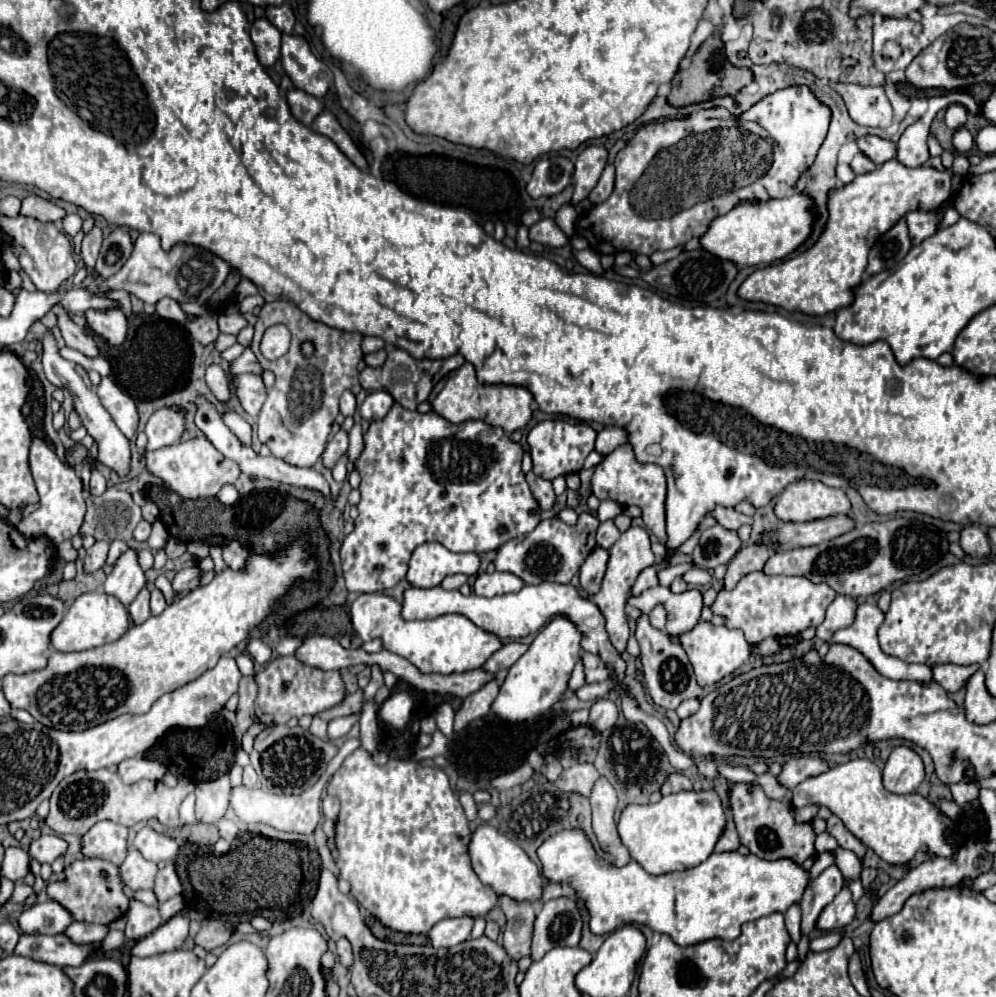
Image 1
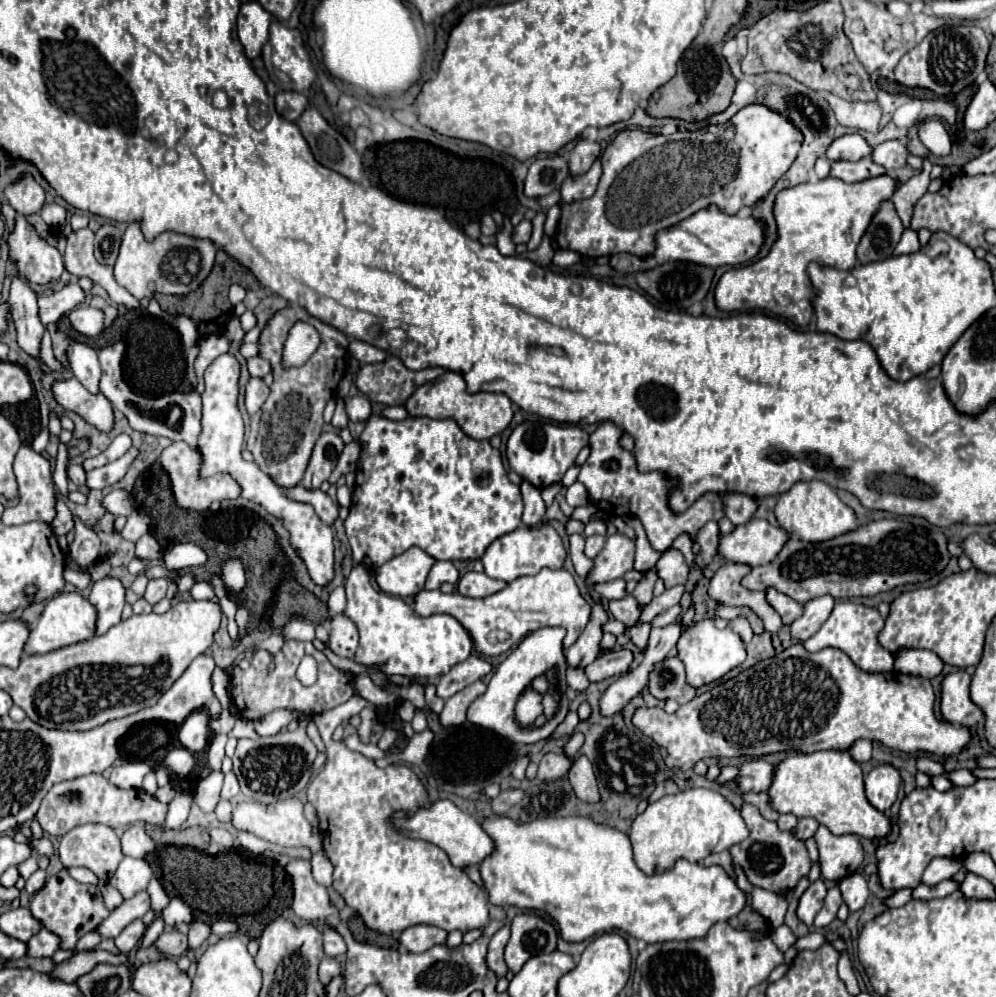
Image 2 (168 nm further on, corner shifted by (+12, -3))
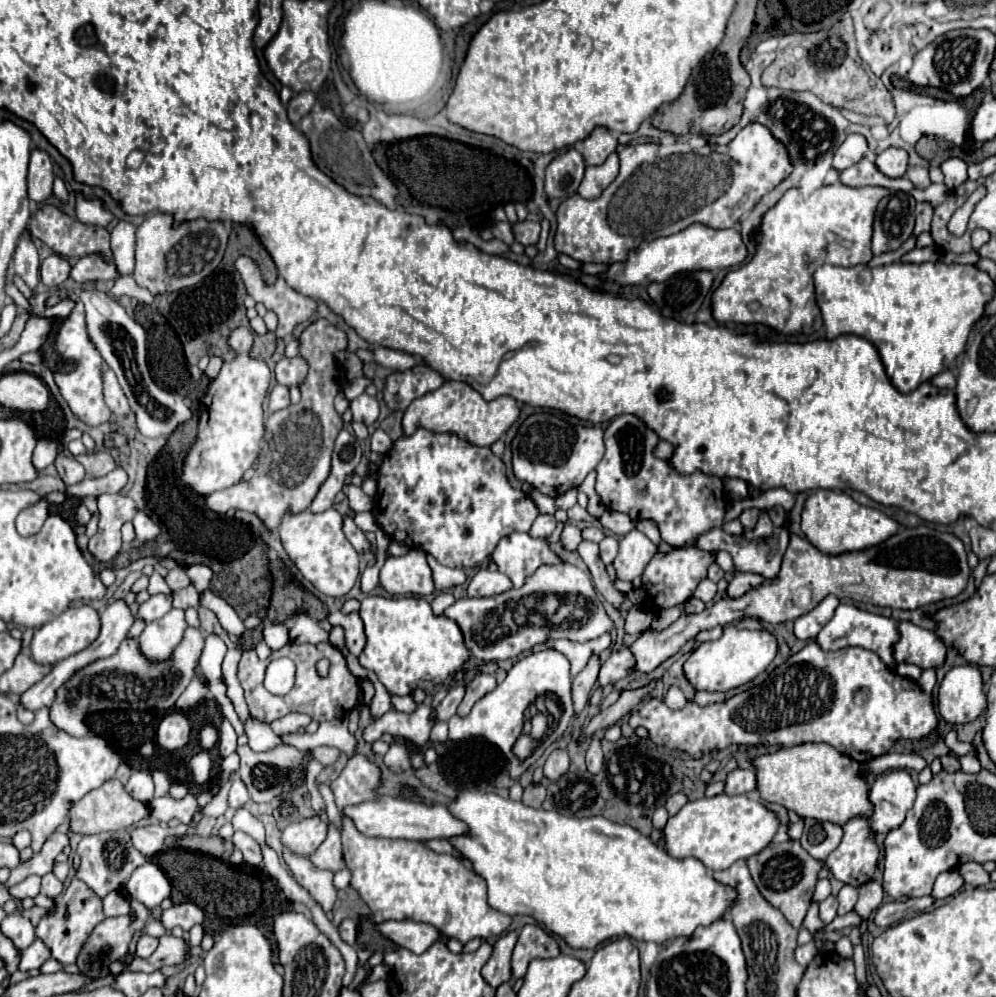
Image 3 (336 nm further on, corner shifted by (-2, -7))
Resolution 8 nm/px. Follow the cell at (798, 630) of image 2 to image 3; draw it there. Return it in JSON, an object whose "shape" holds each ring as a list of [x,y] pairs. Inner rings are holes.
{"shape":[[[828,595],[824,597],[810,613],[798,617],[794,621],[794,635],[802,641],[814,639],[818,635],[818,631],[822,629],[822,625],[826,625],[826,621],[830,621],[830,617],[834,615],[834,609],[838,607],[838,597]]]}

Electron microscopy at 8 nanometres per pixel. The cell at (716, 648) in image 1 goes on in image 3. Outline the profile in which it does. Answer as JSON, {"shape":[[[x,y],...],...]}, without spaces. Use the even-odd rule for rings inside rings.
{"shape":[[[734,625],[724,627],[724,635],[716,641],[706,641],[684,663],[684,677],[696,691],[730,691],[756,679],[776,657],[776,637],[768,631],[736,629]]]}

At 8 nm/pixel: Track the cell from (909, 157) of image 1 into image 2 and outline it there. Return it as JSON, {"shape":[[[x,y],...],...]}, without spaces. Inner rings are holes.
{"shape":[[[900,139],[884,141],[878,147],[874,147],[874,151],[872,151],[872,159],[890,173],[904,167],[906,157],[908,157],[908,149]]]}

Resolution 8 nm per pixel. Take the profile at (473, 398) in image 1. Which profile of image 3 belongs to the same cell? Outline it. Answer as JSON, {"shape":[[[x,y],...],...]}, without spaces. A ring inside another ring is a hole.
{"shape":[[[446,381],[440,389],[426,393],[410,403],[402,417],[402,431],[404,435],[412,435],[418,427],[424,427],[434,433],[454,433],[476,447],[490,447],[506,433],[506,429],[518,419],[518,415],[518,403],[508,395],[484,401],[482,395],[470,385],[462,381]]]}

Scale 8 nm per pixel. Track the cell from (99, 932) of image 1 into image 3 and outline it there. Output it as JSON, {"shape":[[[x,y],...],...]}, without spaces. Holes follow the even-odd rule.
{"shape":[[[34,941],[30,947],[26,947],[22,951],[22,959],[18,963],[18,971],[32,971],[38,969],[46,959],[50,959],[50,951],[46,949],[46,945],[42,945],[42,941]]]}

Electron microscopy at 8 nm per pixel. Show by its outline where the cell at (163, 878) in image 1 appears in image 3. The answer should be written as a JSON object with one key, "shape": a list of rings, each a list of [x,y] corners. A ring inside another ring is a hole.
{"shape":[[[138,903],[138,905],[136,905],[136,925],[130,923],[130,917],[128,917],[128,915],[124,915],[124,917],[108,917],[108,919],[104,919],[102,923],[98,923],[98,925],[92,929],[92,933],[88,935],[82,951],[78,953],[78,959],[76,959],[78,971],[80,971],[82,975],[90,977],[92,981],[100,981],[100,979],[110,977],[110,965],[112,965],[114,961],[122,961],[122,959],[124,959],[124,955],[128,953],[128,945],[130,945],[130,941],[132,941],[132,935],[136,933],[136,929],[146,927],[148,919],[150,919],[148,909],[146,909],[142,903]]]}

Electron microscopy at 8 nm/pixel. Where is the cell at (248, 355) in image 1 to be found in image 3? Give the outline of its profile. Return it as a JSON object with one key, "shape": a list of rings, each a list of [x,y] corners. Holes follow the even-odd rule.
{"shape":[[[296,355],[292,359],[284,357],[282,361],[276,363],[276,379],[278,379],[278,383],[282,383],[286,387],[304,383],[306,375],[308,375],[308,363],[300,355]]]}

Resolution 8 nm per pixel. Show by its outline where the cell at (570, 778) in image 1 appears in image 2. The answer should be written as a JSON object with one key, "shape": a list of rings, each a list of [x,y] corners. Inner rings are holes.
{"shape":[[[546,753],[538,765],[538,779],[540,781],[552,781],[552,779],[562,779],[572,767],[572,761],[566,755],[556,755],[556,753]]]}

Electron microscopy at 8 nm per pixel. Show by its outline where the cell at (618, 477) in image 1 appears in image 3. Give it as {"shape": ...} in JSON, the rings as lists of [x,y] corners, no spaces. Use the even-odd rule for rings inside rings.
{"shape":[[[636,415],[614,417],[604,431],[606,453],[596,467],[596,491],[598,491],[606,509],[626,513],[626,515],[634,517],[634,521],[652,519],[652,521],[658,523],[662,539],[668,545],[682,547],[684,543],[688,543],[694,537],[706,533],[708,529],[722,527],[724,511],[726,511],[726,493],[724,493],[724,485],[722,485],[720,477],[706,475],[702,471],[694,471],[692,475],[680,475],[674,467],[670,467],[668,461],[658,459],[654,455],[654,449],[656,449],[658,441],[660,441],[660,437]]]}

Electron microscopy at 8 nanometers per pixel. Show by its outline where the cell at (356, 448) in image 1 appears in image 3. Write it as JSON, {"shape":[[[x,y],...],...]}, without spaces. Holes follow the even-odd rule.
{"shape":[[[346,485],[346,487],[344,487],[344,493],[346,493],[346,497],[348,497],[348,501],[350,501],[350,509],[352,509],[354,513],[372,511],[374,501],[372,501],[372,497],[364,495],[362,489],[358,489],[358,487],[354,487],[354,485]]]}

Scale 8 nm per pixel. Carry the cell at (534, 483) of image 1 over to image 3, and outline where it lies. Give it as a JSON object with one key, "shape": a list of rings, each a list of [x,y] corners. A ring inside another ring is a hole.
{"shape":[[[538,515],[530,529],[530,535],[536,539],[546,539],[546,537],[550,537],[550,533],[554,529],[556,529],[556,519],[552,515]]]}

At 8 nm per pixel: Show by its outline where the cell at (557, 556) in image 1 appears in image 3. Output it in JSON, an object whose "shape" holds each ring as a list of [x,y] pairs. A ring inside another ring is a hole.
{"shape":[[[512,533],[504,537],[492,553],[498,571],[508,575],[514,587],[522,587],[526,577],[534,573],[540,565],[558,563],[548,543],[544,539],[534,539],[528,533]]]}

